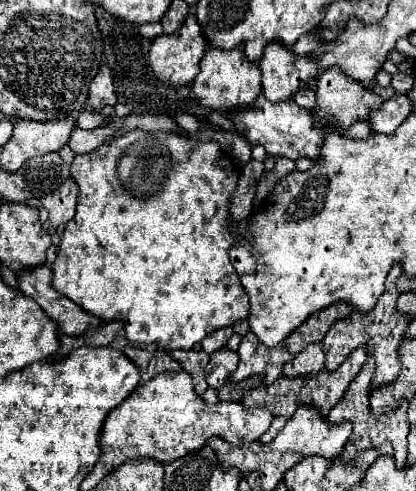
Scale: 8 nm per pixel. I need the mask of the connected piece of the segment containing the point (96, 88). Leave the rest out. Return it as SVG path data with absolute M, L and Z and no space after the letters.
M101 65L99 73L95 75L91 87L89 87L89 97L87 103L93 107L93 111L101 111L105 105L115 107L117 97L113 91L113 77L111 77L111 69L107 65Z

